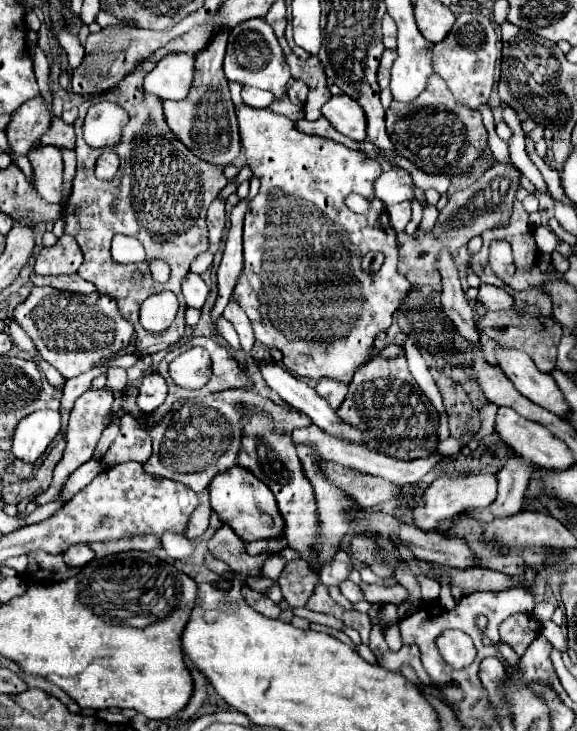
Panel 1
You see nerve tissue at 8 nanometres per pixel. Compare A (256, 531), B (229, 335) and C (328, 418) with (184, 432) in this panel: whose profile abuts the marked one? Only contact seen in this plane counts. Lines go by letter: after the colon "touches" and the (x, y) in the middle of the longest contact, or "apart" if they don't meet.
A: touches (220, 473)
B: apart
C: touches (305, 414)

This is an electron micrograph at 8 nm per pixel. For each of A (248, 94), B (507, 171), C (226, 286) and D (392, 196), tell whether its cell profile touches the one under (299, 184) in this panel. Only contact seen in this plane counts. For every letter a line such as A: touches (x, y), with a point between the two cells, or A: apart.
A: touches (254, 107)
B: touches (396, 263)
C: touches (242, 248)
D: touches (375, 194)

